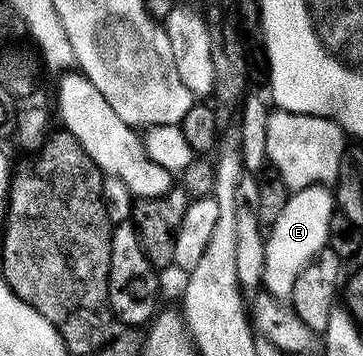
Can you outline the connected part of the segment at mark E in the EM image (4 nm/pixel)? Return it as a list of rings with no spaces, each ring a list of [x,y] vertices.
[[[329,185],[295,190],[287,197],[284,212],[280,212],[276,224],[269,227],[266,234],[262,286],[267,293],[279,300],[289,299],[293,295],[296,276],[300,276],[303,268],[319,252],[327,249],[328,228],[335,213],[336,203]]]

